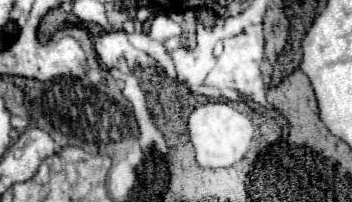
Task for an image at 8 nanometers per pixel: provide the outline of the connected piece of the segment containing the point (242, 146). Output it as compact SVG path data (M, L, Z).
M230 100L205 103L205 105L197 107L189 115L189 131L191 131L191 141L193 141L195 153L197 153L197 163L201 167L209 167L209 169L229 167L233 163L250 161L251 157L257 158L271 144L277 142L282 133L274 119L256 113L243 101Z

